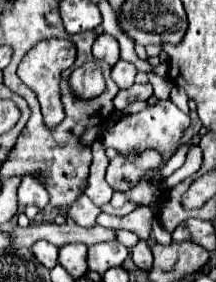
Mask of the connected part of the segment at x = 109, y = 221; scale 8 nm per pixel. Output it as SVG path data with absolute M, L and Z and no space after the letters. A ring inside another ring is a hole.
M145 205L137 207L135 211L131 211L129 215L125 217L113 217L113 215L107 215L107 213L101 213L97 217L97 223L103 225L103 227L109 227L109 229L125 229L125 231L131 231L135 233L139 239L143 241L149 241L151 239L151 233L153 233L153 211Z

